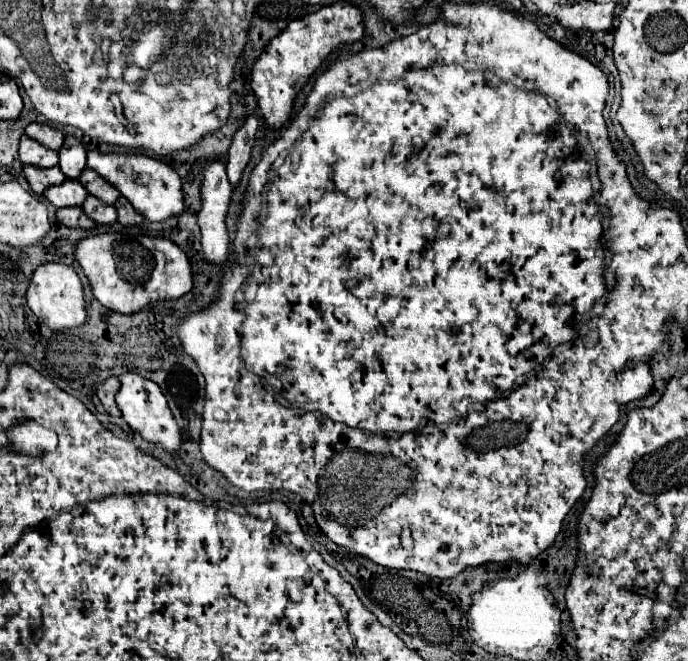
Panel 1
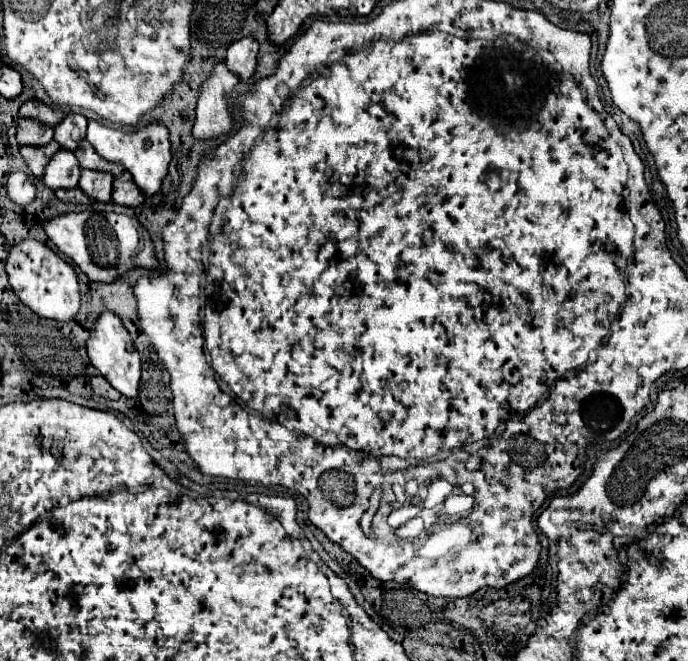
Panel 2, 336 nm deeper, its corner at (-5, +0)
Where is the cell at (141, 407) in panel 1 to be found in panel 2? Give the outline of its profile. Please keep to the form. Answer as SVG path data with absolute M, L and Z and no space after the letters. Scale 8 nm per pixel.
M106 311L98 317L96 329L86 343L86 349L88 349L90 363L108 379L108 383L114 385L114 389L118 389L128 399L138 399L140 395L140 355L134 349L130 333L126 331L122 321L114 313Z

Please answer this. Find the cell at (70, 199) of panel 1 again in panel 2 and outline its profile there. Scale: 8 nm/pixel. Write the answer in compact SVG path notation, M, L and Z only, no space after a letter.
M62 149L60 153L56 153L50 159L42 181L52 191L56 191L56 189L72 189L72 187L78 185L80 173L82 173L82 169L80 169L80 163L78 163L76 155L72 151Z

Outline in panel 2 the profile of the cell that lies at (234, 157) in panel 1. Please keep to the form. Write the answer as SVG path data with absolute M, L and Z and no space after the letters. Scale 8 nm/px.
M252 37L240 39L232 43L226 55L226 67L240 79L250 81L256 71L256 55L258 55L258 41Z

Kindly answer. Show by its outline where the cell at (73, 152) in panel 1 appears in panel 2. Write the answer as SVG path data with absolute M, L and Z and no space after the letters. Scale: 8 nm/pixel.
M68 113L58 127L54 127L54 139L60 143L62 149L66 151L76 151L78 145L86 137L86 123L88 119L78 113Z

